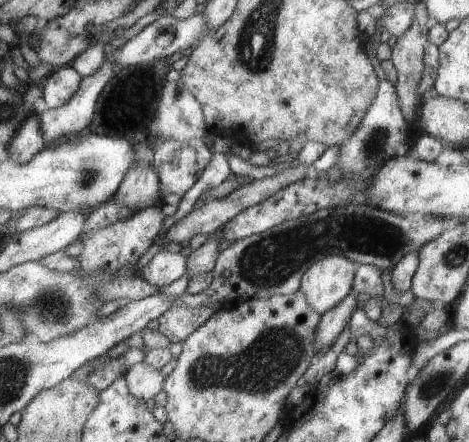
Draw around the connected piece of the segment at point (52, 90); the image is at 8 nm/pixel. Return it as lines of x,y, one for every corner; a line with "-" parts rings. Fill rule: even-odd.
71,65
54,69
44,82
43,96
49,109
62,107
80,88
81,76

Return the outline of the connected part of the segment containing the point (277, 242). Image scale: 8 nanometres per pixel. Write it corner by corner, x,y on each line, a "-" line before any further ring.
364,203
340,204
338,208
323,209
312,215
302,216
266,230
260,234
245,237
219,252
214,279
210,287
196,295
182,294
172,300
173,306
210,306
214,312
234,308
246,300
262,299
273,295
288,296
300,289
300,282
306,270
323,257
344,256
360,265
372,265
380,269
393,267
416,248
431,242
445,231
444,220
432,217
428,222
410,221
406,217
371,207

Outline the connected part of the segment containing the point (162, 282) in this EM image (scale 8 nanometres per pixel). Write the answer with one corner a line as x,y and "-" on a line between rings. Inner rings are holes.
162,249
141,272
141,278
152,286
163,288
178,281
186,272
188,262
182,254

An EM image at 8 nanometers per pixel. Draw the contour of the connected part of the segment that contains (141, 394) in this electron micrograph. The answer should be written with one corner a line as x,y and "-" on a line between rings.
144,362
132,366
128,372
123,375
125,382
132,396
140,398
145,402
148,399
154,399
157,394
163,391
165,377
160,369
152,368

